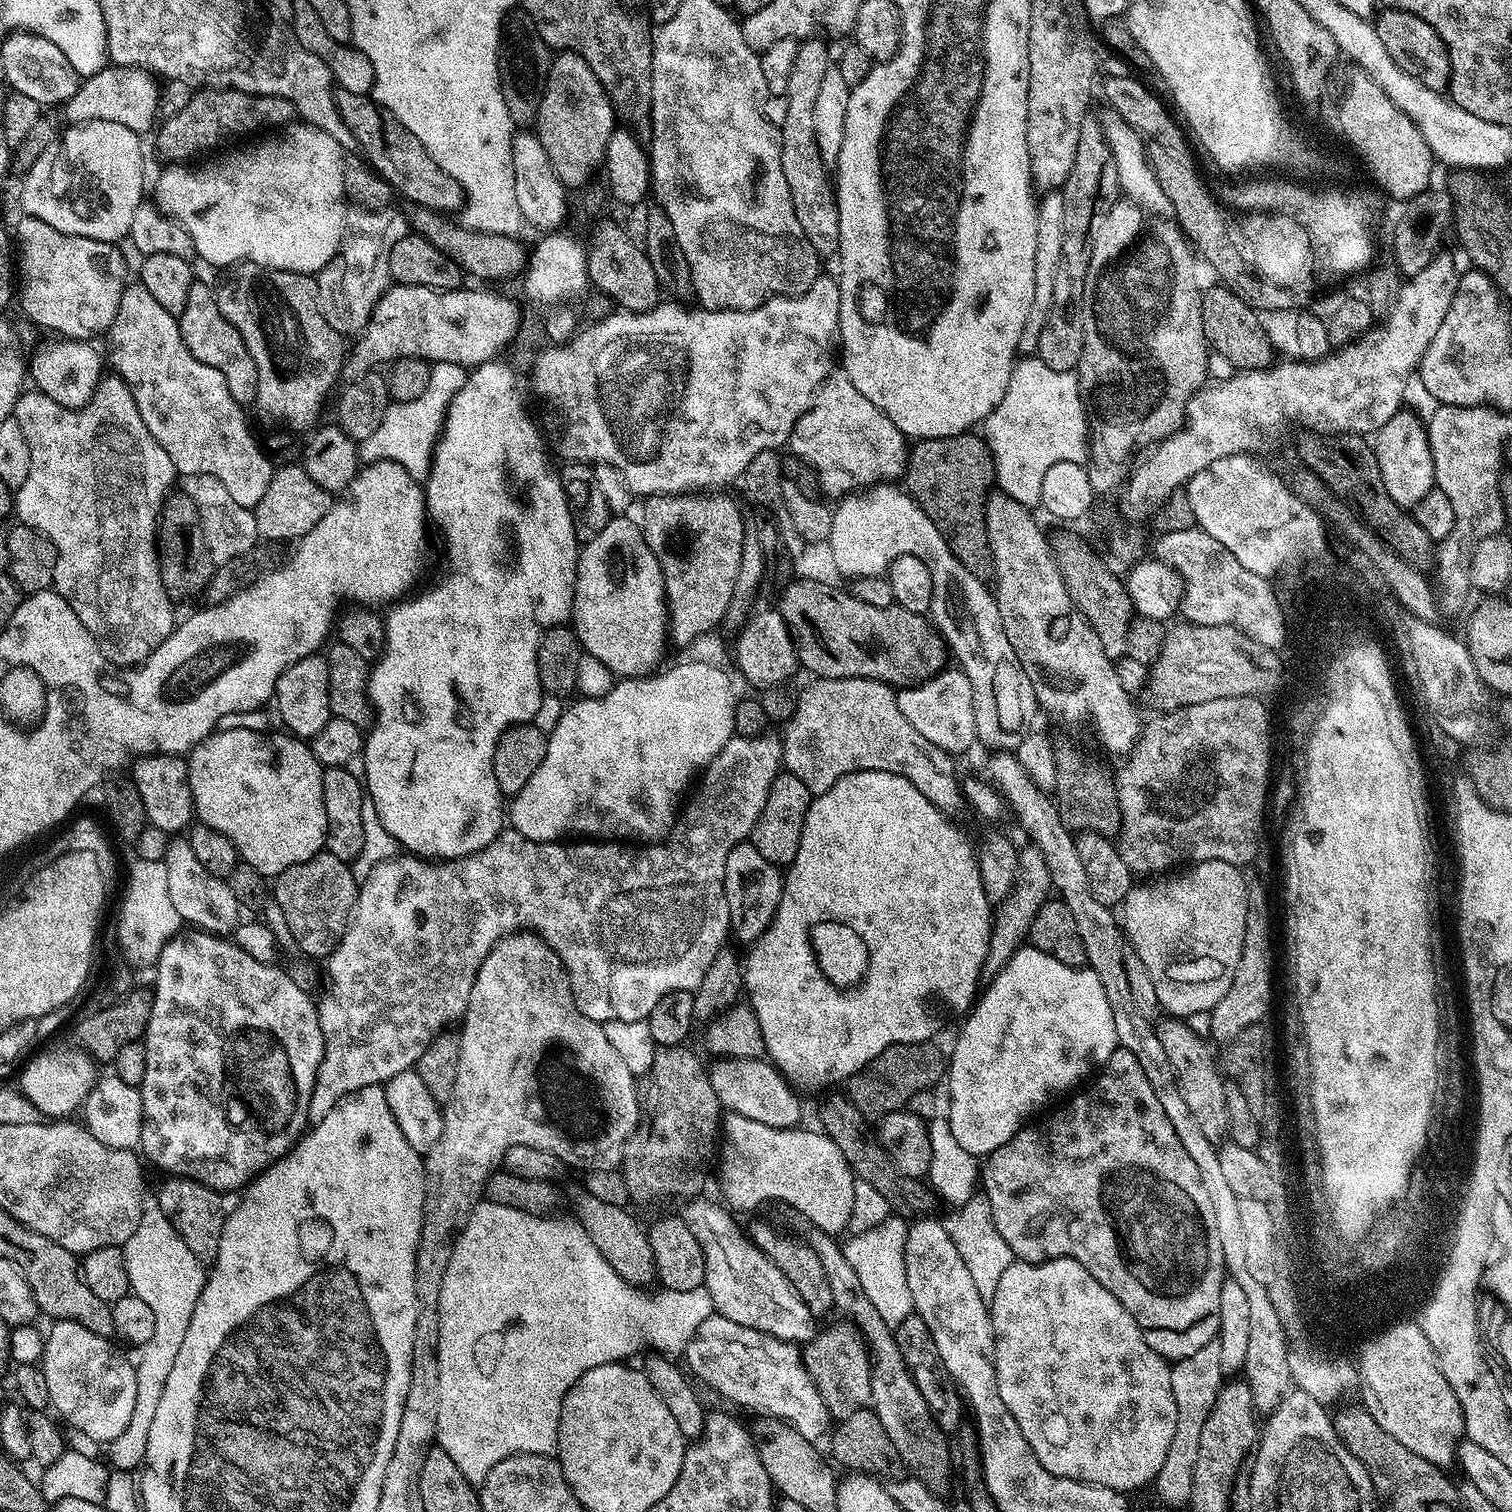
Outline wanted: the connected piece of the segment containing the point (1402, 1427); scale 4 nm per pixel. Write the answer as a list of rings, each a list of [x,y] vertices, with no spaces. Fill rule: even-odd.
[[[1394,1322],[1387,1325],[1377,1337],[1370,1337],[1356,1354],[1357,1389],[1362,1396],[1362,1406],[1367,1409],[1379,1426],[1405,1448],[1430,1461],[1433,1465],[1447,1468],[1455,1463],[1455,1451],[1464,1433],[1464,1415],[1457,1396],[1450,1389],[1436,1362],[1435,1352],[1417,1323]]]

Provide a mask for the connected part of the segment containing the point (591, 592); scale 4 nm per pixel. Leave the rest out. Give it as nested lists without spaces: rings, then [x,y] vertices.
[[[624,518],[609,519],[599,534],[579,549],[576,582],[570,588],[570,624],[580,640],[581,649],[604,663],[613,677],[644,678],[661,667],[664,643],[667,645],[670,640],[668,601],[664,598],[664,575],[644,541],[641,525],[637,521],[635,524],[632,520],[620,519]]]

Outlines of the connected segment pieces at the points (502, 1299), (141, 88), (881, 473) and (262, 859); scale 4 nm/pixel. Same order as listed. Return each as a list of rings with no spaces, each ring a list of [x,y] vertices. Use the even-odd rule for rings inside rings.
[[[481,1202],[476,1205],[475,1210],[470,1214],[470,1218],[460,1230],[460,1235],[456,1237],[456,1245],[452,1248],[450,1254],[450,1266],[446,1266],[446,1270],[442,1274],[442,1290],[438,1294],[438,1426],[436,1427],[435,1443],[442,1450],[446,1450],[446,1454],[450,1454],[450,1458],[458,1465],[458,1470],[462,1470],[462,1478],[466,1478],[473,1484],[479,1486],[484,1483],[486,1474],[490,1474],[490,1470],[494,1470],[494,1466],[498,1466],[498,1462],[502,1462],[508,1456],[516,1456],[520,1452],[529,1452],[530,1454],[538,1454],[539,1456],[547,1456],[556,1452],[556,1443],[560,1437],[560,1415],[562,1414],[562,1402],[566,1398],[566,1394],[570,1390],[570,1386],[574,1386],[574,1382],[578,1382],[578,1378],[582,1378],[582,1374],[586,1374],[586,1370],[594,1370],[594,1366],[602,1366],[613,1362],[620,1362],[625,1359],[624,1355],[632,1348],[632,1340],[628,1337],[628,1328],[652,1328],[652,1340],[657,1344],[661,1353],[667,1354],[669,1357],[676,1358],[680,1352],[683,1353],[687,1349],[690,1338],[694,1336],[698,1330],[698,1326],[702,1326],[702,1322],[706,1322],[706,1318],[710,1318],[714,1314],[712,1307],[712,1299],[710,1294],[703,1288],[695,1288],[694,1290],[682,1290],[681,1292],[669,1292],[667,1290],[656,1290],[653,1296],[643,1296],[643,1291],[637,1290],[633,1285],[626,1283],[623,1278],[616,1273],[614,1266],[610,1266],[610,1262],[606,1262],[606,1258],[598,1250],[598,1246],[594,1246],[594,1242],[586,1234],[586,1230],[575,1219],[569,1220],[552,1220],[551,1215],[535,1216],[526,1210],[518,1210],[514,1206],[498,1206],[497,1204],[489,1204]]]
[[[106,66],[101,72],[83,77],[77,93],[63,104],[62,111],[69,125],[85,124],[91,120],[118,122],[118,126],[126,126],[126,130],[151,133],[157,123],[156,111],[160,108],[160,88],[156,83],[157,77],[146,68]]]
[[[833,370],[825,380],[820,383],[820,387],[816,389],[815,396],[812,397],[812,405],[802,413],[798,418],[798,422],[794,426],[794,430],[790,434],[787,447],[790,449],[791,455],[802,458],[807,464],[816,471],[820,479],[820,491],[825,497],[836,496],[843,497],[845,494],[853,491],[852,484],[864,484],[860,486],[871,486],[881,482],[892,482],[897,478],[903,477],[904,470],[908,466],[908,454],[910,451],[909,441],[900,433],[898,426],[894,426],[890,422],[890,418],[886,418],[882,410],[878,410],[878,406],[874,406],[874,402],[870,402],[870,398],[865,398],[863,394],[858,394],[858,390],[854,387],[854,382],[850,382],[850,378],[842,370]]]
[[[220,728],[213,732],[211,736],[207,736],[201,744],[196,745],[187,757],[188,781],[190,782],[195,819],[201,824],[210,826],[210,830],[218,830],[218,834],[226,834],[226,838],[230,838],[230,842],[234,842],[237,857],[243,863],[254,866],[254,870],[258,870],[266,878],[275,878],[287,867],[306,862],[307,859],[314,858],[315,855],[325,851],[328,838],[326,802],[322,798],[322,778],[324,777],[325,767],[318,762],[318,758],[314,758],[311,747],[303,739],[291,734],[280,735],[271,736],[263,732],[242,730],[241,728]]]

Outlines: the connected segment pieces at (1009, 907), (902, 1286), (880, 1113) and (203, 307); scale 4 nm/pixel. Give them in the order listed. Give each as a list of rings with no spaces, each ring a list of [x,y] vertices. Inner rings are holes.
[[[1028,842],[1025,845],[1025,848],[1021,847],[1018,852],[1019,868],[1016,873],[1016,885],[1012,887],[1012,893],[994,908],[990,946],[982,973],[983,979],[988,982],[1004,969],[1006,962],[1010,962],[1010,958],[1014,958],[1016,951],[1027,941],[1028,931],[1034,922],[1034,914],[1038,914],[1038,910],[1049,900],[1053,891],[1046,858],[1036,849],[1035,844]]]
[[[889,1214],[886,1222],[878,1222],[874,1230],[866,1230],[866,1234],[857,1236],[849,1235],[848,1241],[843,1241],[842,1247],[846,1254],[846,1262],[854,1268],[854,1274],[858,1274],[858,1282],[862,1284],[862,1290],[866,1298],[870,1300],[870,1306],[878,1312],[878,1321],[881,1325],[889,1324],[889,1329],[895,1330],[903,1320],[913,1315],[914,1309],[910,1298],[910,1286],[906,1286],[906,1258],[904,1247],[906,1246],[906,1234],[908,1224],[899,1215]]]
[[[935,1043],[895,1044],[878,1058],[874,1058],[858,1074],[847,1081],[846,1095],[858,1106],[858,1110],[866,1118],[882,1118],[891,1112],[904,1110],[908,1101],[919,1091],[935,1089],[936,1083],[943,1081],[946,1076],[946,1056],[935,1048]]]
[[[193,282],[190,295],[186,298],[186,310],[178,318],[182,342],[186,342],[186,350],[198,358],[206,366],[214,366],[222,378],[226,378],[226,386],[230,386],[230,394],[234,394],[234,402],[242,406],[256,404],[258,394],[258,366],[254,366],[254,358],[250,358],[250,350],[246,350],[246,342],[242,342],[242,334],[226,322],[226,314],[218,310],[216,289],[210,283]]]

